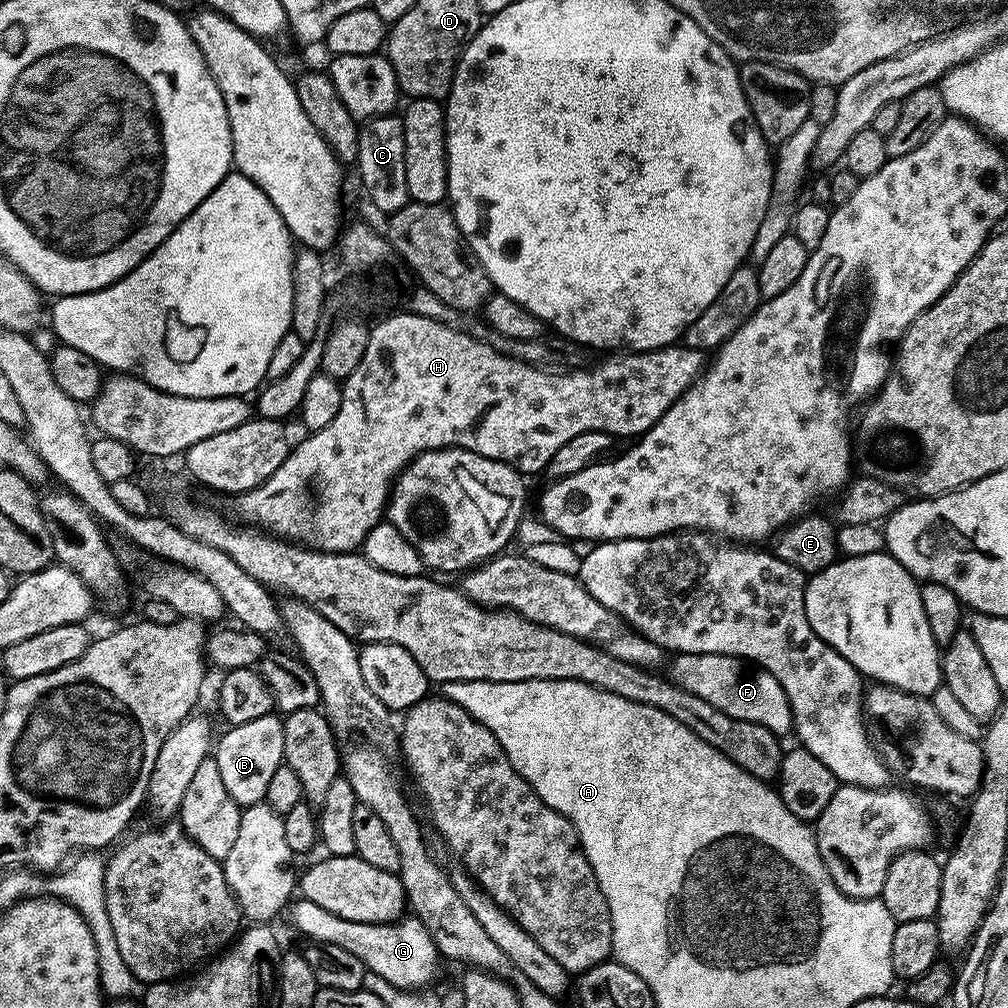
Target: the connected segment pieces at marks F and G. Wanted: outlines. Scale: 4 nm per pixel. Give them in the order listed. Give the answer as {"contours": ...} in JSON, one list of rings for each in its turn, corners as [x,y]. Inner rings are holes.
{"contours":[[[[686,654],[673,655],[667,665],[667,675],[673,684],[682,686],[682,690],[690,690],[697,698],[703,698],[714,706],[714,710],[722,710],[722,714],[730,714],[730,718],[738,718],[742,722],[754,722],[758,726],[766,726],[778,738],[793,731],[792,707],[786,698],[786,690],[765,668],[757,668],[755,664],[739,660],[736,656],[726,654]]],[[[303,898],[291,905],[291,912],[297,930],[305,932],[309,941],[333,944],[342,946],[342,950],[350,950],[350,954],[355,954],[363,962],[367,971],[378,974],[394,987],[427,989],[427,984],[436,976],[436,967],[442,964],[441,954],[426,926],[415,918],[401,918],[390,924],[350,922],[350,918],[338,918],[338,914],[330,914],[330,910],[322,910],[322,906],[314,906],[314,902]]]]}

